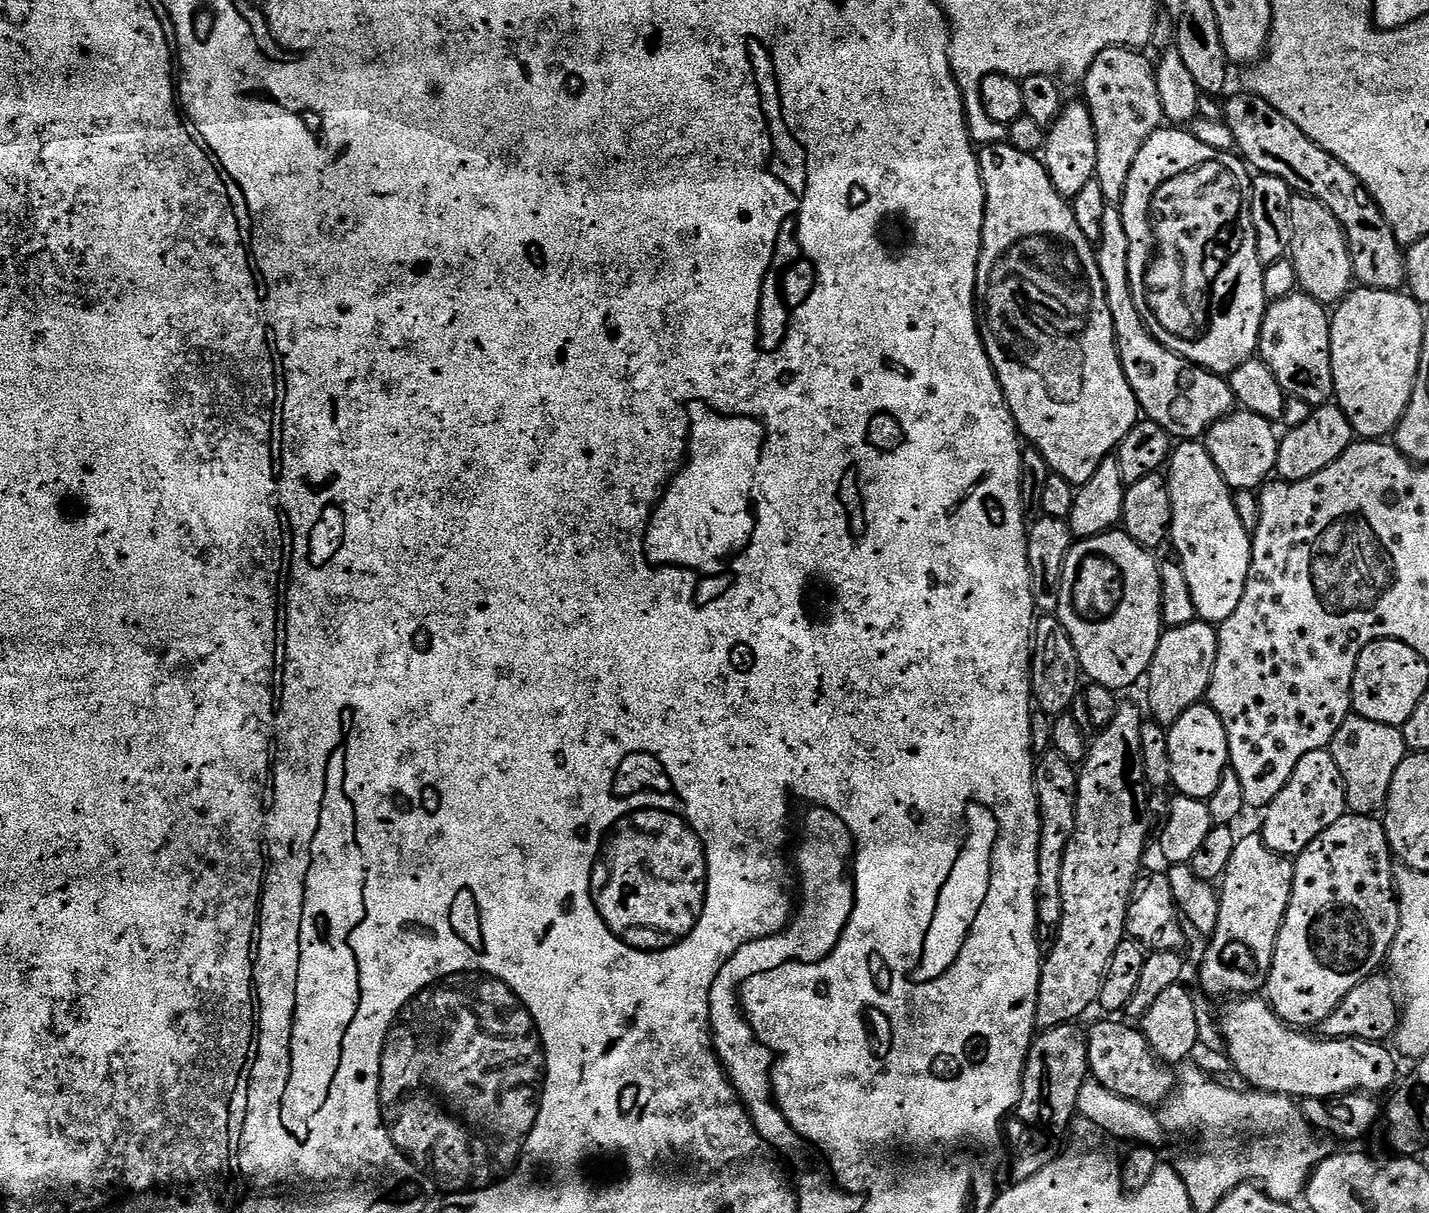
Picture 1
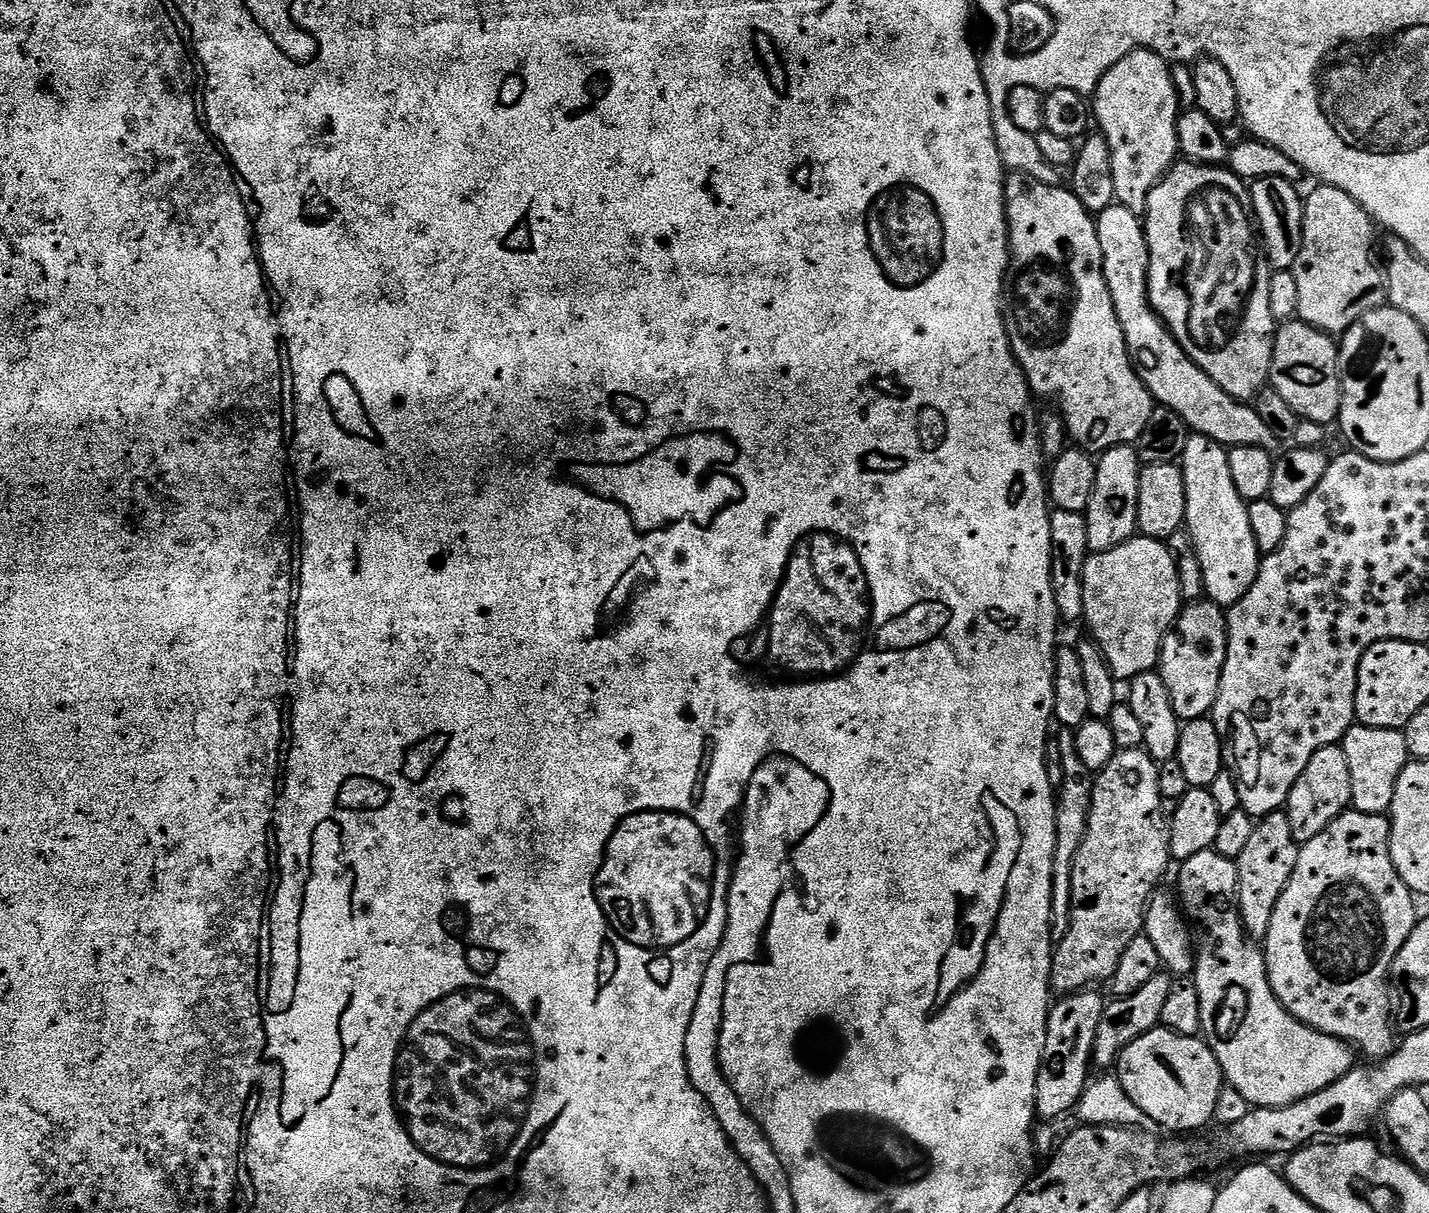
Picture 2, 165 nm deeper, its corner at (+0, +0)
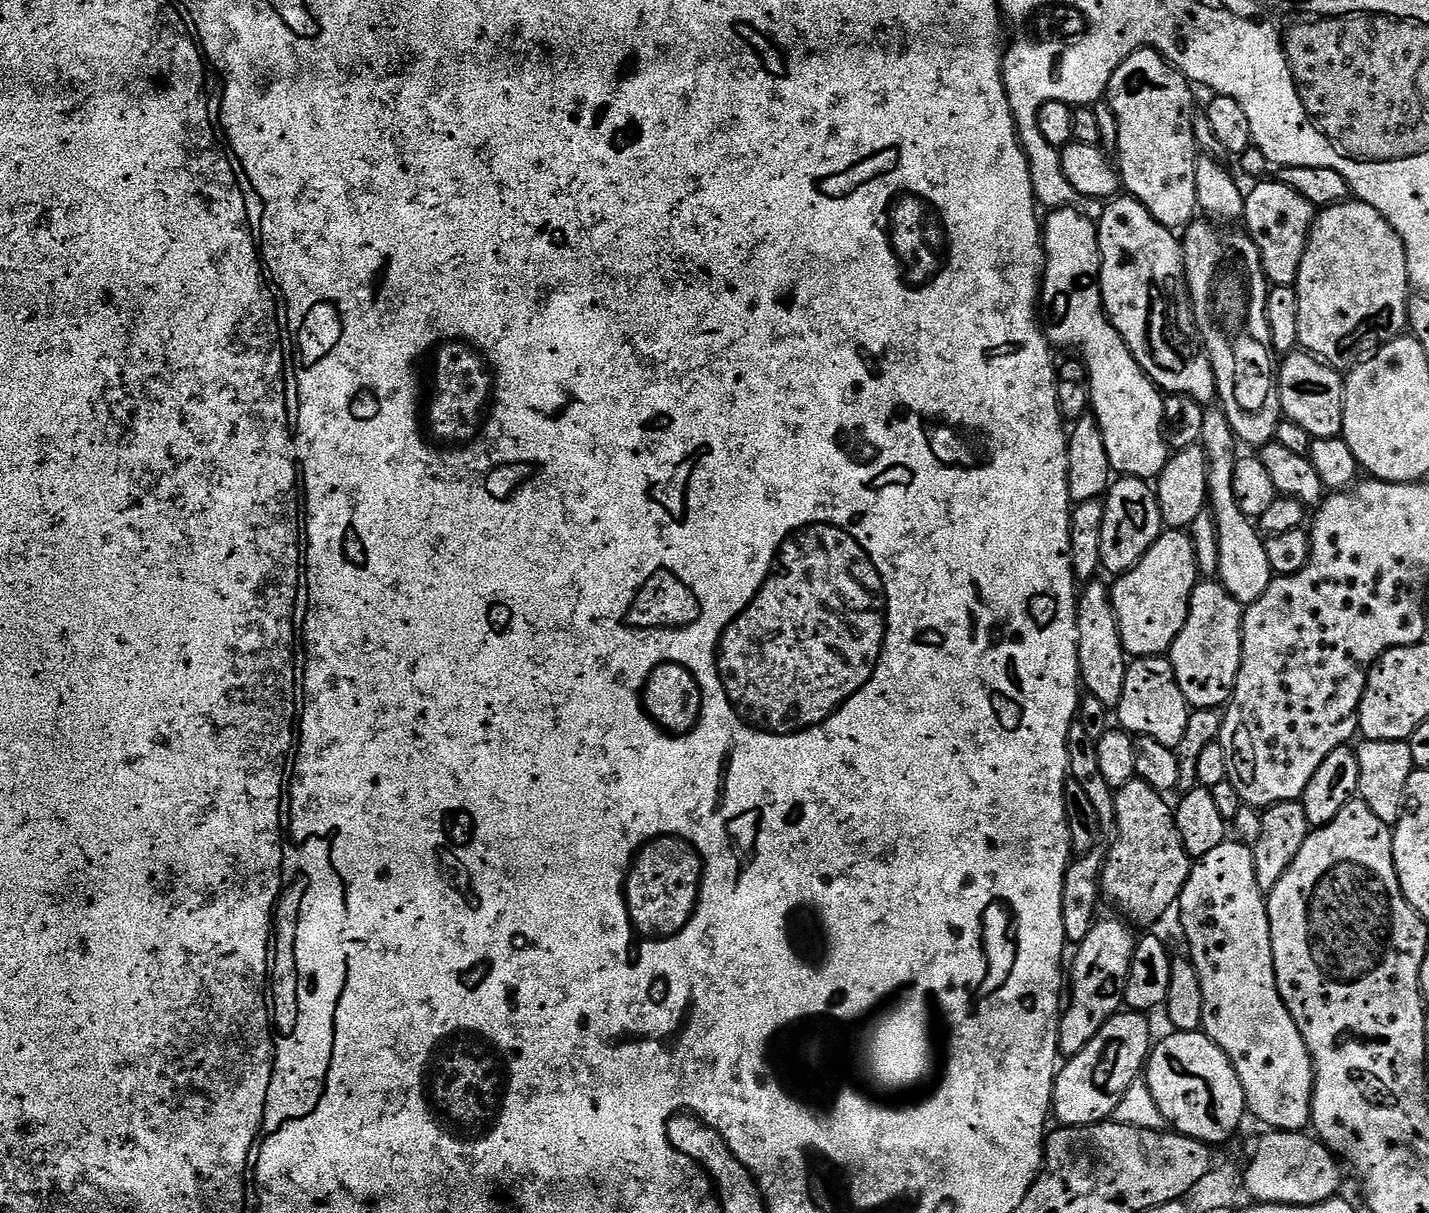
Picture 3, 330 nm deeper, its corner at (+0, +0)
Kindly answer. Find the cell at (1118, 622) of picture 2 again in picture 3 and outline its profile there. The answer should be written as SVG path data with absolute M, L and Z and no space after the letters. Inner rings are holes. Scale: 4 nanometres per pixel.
M1164 530L1160 537L1146 550L1140 563L1134 565L1129 572L1115 577L1116 585L1111 585L1112 605L1118 618L1120 637L1124 643L1124 651L1129 657L1163 656L1169 651L1178 638L1182 626L1188 617L1188 604L1192 600L1192 591L1198 583L1196 570L1196 548L1192 544L1192 537L1184 530Z

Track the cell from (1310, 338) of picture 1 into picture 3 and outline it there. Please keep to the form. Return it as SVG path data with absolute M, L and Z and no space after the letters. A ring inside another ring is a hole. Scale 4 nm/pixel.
M1293 350L1278 364L1280 406L1283 415L1302 426L1308 435L1319 440L1339 437L1344 430L1345 377L1318 356L1303 350Z

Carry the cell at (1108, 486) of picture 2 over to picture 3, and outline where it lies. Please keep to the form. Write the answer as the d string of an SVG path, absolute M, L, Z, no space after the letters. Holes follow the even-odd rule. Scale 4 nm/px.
M1121 475L1113 479L1104 501L1102 518L1102 562L1101 569L1106 573L1123 574L1140 563L1140 559L1154 546L1164 528L1164 519L1160 513L1160 503L1155 487L1147 480L1136 476Z

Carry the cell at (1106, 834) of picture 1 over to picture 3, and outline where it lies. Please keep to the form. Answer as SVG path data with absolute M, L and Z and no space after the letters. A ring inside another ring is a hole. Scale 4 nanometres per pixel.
M1137 778L1115 789L1114 795L1116 841L1104 857L1100 891L1103 899L1121 908L1129 921L1152 924L1167 914L1171 904L1173 907L1179 901L1192 873L1194 860L1178 834L1173 805L1168 805L1164 801L1167 799L1155 788Z

